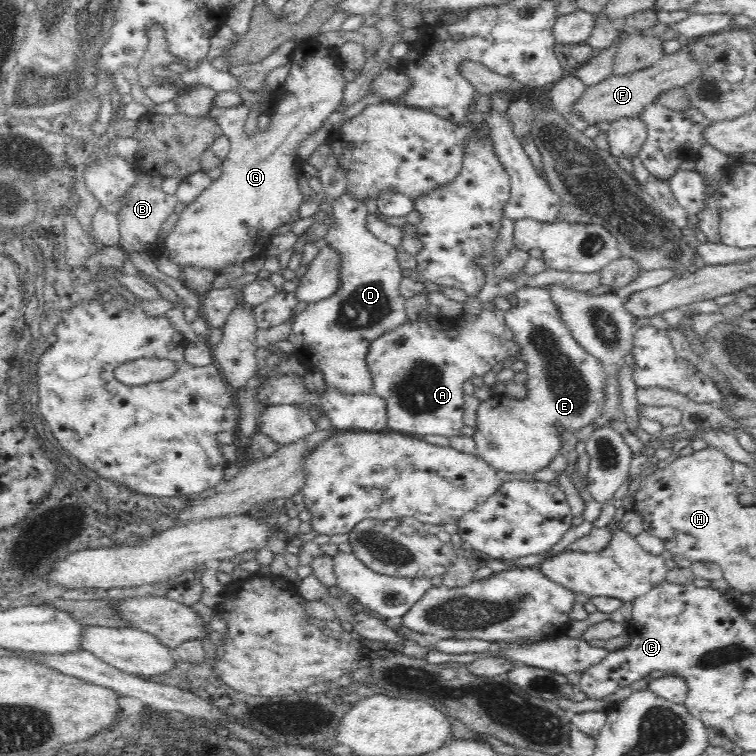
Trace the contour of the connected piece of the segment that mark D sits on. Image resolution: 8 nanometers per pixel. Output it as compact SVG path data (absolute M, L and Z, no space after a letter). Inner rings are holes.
M344 192L342 196L339 196L332 202L333 216L335 217L334 224L328 229L325 238L322 240L321 244L330 246L334 248L335 252L340 254L342 257L342 270L340 270L340 288L336 294L332 294L330 298L320 300L315 303L308 303L306 309L294 318L290 334L288 335L288 340L293 344L292 354L296 356L297 360L304 364L307 370L321 370L326 389L334 388L340 390L343 394L372 394L371 388L373 385L372 375L370 374L370 369L366 364L366 355L369 351L370 344L373 340L376 340L382 333L388 332L389 330L394 330L395 328L401 327L404 322L408 320L406 316L406 311L404 311L404 303L407 299L400 293L400 282L403 279L402 269L400 269L400 264L398 263L397 251L394 246L387 244L386 242L380 241L376 236L374 236L370 229L367 227L368 210L366 209L366 203L360 202L355 198L352 198L347 192Z

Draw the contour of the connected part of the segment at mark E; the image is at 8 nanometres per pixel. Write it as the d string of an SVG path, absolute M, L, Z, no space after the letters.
M519 286L514 293L517 304L504 312L506 325L514 331L514 339L520 345L522 361L527 365L528 378L525 382L528 393L524 400L501 402L488 400L481 402L476 412L476 426L471 431L476 443L475 454L490 464L497 471L504 470L508 474L536 474L538 470L546 468L555 456L562 450L562 438L560 434L564 430L576 432L599 421L604 427L608 418L602 415L602 406L606 403L605 394L606 373L604 365L596 355L590 354L572 335L568 325L562 321L562 313L554 299L550 297L550 291L534 286Z

